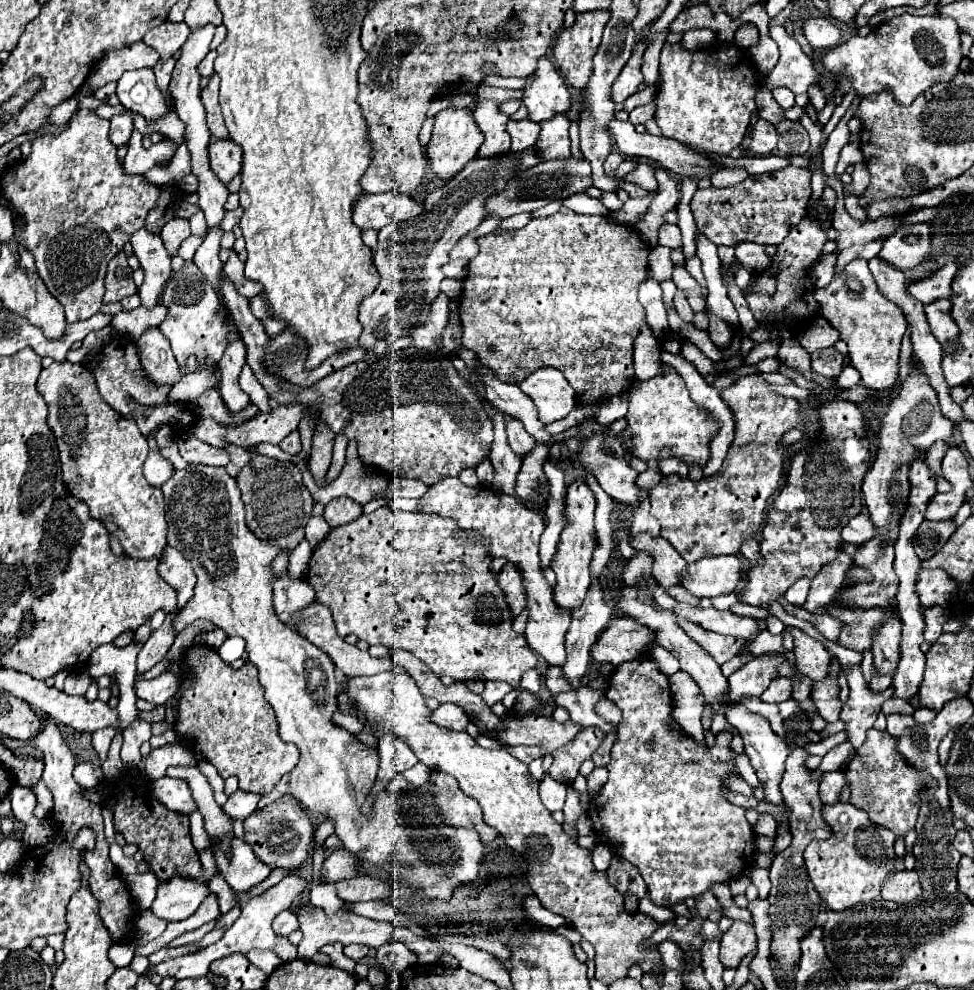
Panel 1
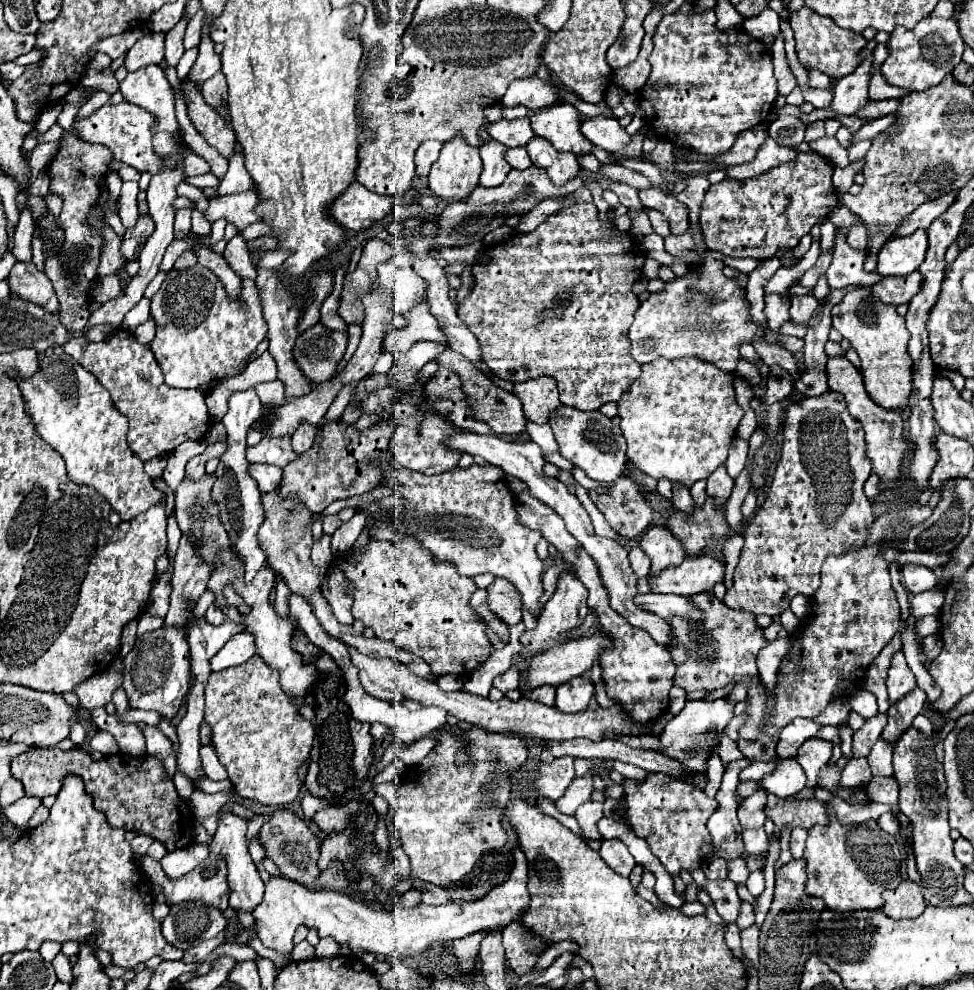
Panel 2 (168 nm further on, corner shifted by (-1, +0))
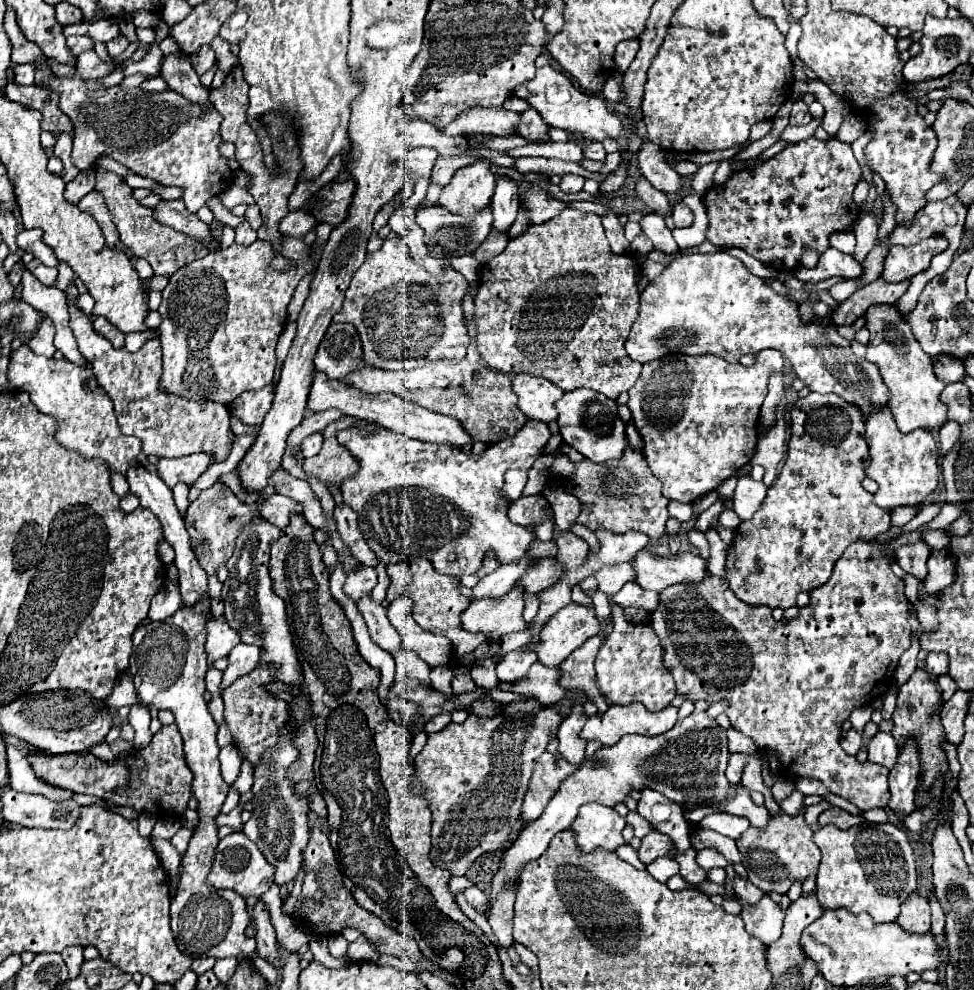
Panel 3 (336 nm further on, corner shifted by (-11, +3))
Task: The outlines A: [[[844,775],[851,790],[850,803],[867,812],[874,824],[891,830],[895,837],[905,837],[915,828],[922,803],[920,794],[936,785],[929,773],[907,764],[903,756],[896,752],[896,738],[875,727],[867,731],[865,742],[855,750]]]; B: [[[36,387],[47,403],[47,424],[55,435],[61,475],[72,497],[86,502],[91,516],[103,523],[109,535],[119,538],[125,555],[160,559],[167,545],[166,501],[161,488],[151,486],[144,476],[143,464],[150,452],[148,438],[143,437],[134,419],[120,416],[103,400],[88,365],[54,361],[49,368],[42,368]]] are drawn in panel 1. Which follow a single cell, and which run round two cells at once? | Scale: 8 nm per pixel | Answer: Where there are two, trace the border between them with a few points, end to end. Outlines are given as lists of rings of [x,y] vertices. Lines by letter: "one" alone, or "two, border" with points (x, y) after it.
A: one
B: one

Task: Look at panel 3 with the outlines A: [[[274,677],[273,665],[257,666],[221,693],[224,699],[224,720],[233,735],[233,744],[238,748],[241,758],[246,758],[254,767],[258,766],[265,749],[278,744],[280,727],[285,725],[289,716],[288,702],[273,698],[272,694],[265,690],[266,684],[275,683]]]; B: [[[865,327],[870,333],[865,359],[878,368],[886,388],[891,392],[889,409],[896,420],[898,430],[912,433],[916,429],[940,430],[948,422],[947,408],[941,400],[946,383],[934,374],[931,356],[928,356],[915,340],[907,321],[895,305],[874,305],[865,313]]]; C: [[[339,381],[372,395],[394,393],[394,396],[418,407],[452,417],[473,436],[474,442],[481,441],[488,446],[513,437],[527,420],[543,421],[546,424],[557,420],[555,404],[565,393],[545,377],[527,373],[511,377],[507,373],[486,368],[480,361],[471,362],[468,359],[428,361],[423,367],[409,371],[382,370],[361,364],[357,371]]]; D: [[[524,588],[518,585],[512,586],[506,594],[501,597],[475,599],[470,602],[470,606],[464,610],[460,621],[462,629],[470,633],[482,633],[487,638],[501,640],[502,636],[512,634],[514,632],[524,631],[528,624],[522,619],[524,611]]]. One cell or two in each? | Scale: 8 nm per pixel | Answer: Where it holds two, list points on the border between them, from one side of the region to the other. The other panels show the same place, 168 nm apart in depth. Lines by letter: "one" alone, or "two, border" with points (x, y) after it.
A: one
B: one
C: two, border (512, 377), (510, 379), (510, 386), (517, 397), (517, 409), (527, 419)
D: one

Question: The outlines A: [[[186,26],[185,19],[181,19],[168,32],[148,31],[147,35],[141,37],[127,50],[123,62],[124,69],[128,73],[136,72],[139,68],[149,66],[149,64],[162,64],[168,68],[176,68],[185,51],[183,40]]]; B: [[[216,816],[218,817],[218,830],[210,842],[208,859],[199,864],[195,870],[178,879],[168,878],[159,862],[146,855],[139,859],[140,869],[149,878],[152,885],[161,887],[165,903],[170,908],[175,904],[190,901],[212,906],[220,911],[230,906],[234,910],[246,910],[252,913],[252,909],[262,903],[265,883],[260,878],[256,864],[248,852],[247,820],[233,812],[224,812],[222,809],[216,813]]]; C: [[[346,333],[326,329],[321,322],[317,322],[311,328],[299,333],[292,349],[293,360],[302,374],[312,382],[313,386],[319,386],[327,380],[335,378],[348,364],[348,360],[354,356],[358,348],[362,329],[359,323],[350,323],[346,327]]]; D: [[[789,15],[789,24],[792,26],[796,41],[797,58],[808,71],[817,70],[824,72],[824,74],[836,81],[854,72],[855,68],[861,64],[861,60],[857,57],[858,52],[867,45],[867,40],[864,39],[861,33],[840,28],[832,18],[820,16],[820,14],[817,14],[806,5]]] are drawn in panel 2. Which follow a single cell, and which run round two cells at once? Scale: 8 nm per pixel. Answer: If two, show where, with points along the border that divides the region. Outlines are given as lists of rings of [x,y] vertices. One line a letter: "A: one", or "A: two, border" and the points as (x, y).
A: two, border (165, 33), (164, 48), (162, 63)
B: two, border (209, 853), (219, 855), (226, 865), (229, 905)
C: two, border (346, 333), (346, 348), (333, 371), (333, 377)
D: one

